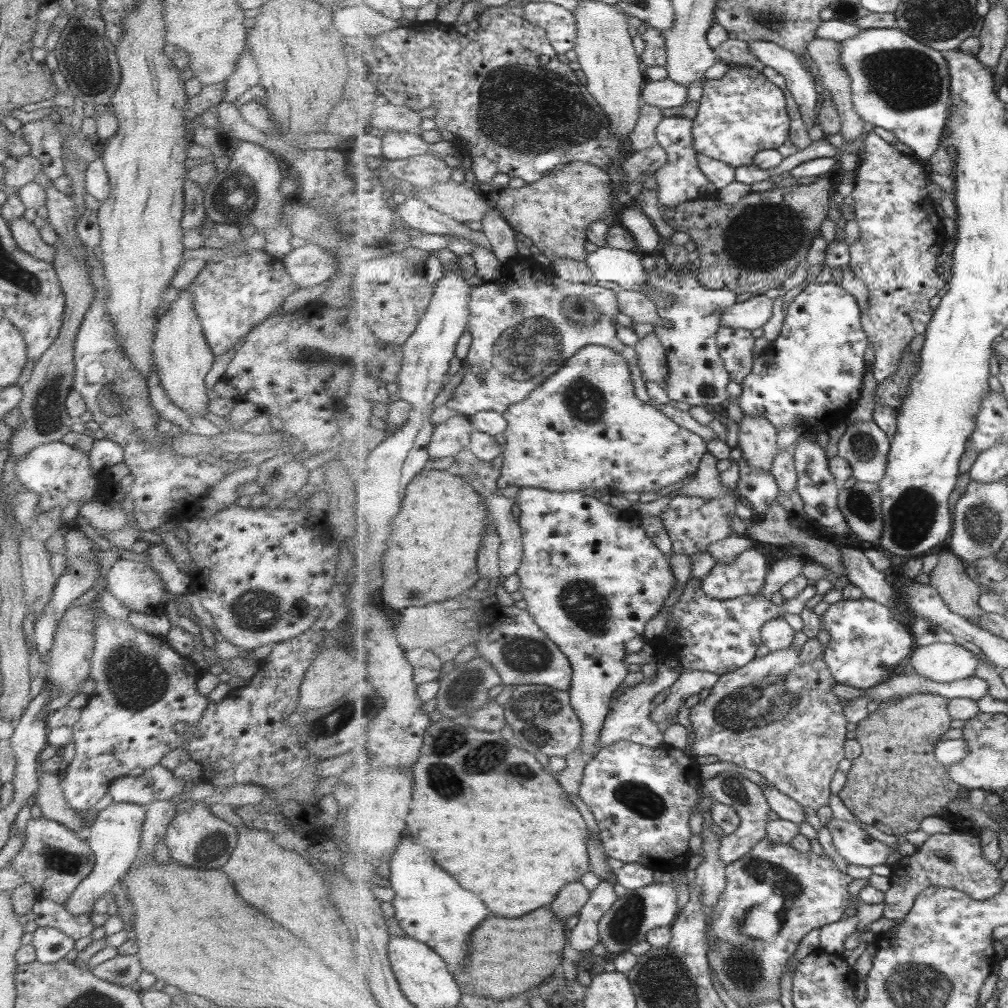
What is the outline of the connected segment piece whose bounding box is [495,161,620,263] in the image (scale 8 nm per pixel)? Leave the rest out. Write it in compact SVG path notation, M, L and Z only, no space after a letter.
M581 161L565 165L537 182L525 184L518 189L508 187L499 193L499 200L495 205L498 212L508 220L516 232L522 233L525 237L531 239L533 245L546 255L551 262L559 260L559 258L570 258L581 263L585 262L590 255L587 248L585 248L588 240L587 229L593 223L603 220L604 217L613 216L615 221L618 220L620 212L616 200L613 198L611 176L607 174L605 169Z

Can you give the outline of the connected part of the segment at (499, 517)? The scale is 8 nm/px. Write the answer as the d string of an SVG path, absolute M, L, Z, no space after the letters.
M499 492L491 493L486 500L486 508L490 510L494 525L497 527L500 544L500 567L502 576L516 574L521 568L524 557L524 532L520 525L520 517L513 516L513 504L516 498L507 498Z

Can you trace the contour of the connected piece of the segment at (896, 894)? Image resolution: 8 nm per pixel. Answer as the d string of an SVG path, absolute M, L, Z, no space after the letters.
M958 832L929 835L927 840L917 847L916 852L902 857L889 867L891 885L886 891L884 908L884 917L889 920L903 920L914 908L917 897L927 887L946 886L984 901L997 896L1004 890L1006 883L995 863L987 862L987 858L983 856L979 837Z

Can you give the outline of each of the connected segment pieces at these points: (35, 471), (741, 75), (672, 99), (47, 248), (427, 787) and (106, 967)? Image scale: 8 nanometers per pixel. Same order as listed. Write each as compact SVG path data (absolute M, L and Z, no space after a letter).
M61 441L47 442L32 448L22 458L16 460L15 478L21 482L23 489L34 492L38 496L37 510L45 512L52 508L65 508L71 502L83 500L112 500L114 483L105 470L99 470L92 475L88 453L81 452L71 445Z
M729 66L721 79L703 82L693 134L701 154L710 155L735 168L754 164L756 153L783 146L791 136L787 98L762 73L749 66Z
M670 78L645 83L642 91L643 103L661 108L679 108L687 102L689 90Z
M15 219L9 220L7 223L11 237L16 246L23 252L30 254L35 259L45 263L53 263L53 248L49 244L45 244L39 238L38 229L27 220Z
M441 719L429 726L424 740L422 754L418 763L413 766L417 782L415 782L414 790L415 802L411 808L411 816L407 820L409 834L411 834L411 838L415 838L415 842L423 842L423 846L427 846L427 852L431 854L431 858L435 858L435 862L439 862L439 866L443 866L443 870L447 870L449 874L455 874L455 878L459 878L459 882L463 882L463 886L467 886L467 890L475 890L483 898L483 902L489 904L487 908L493 914L505 916L505 918L521 918L541 906L551 904L565 884L581 880L581 876L590 871L588 842L591 832L587 828L581 812L577 810L567 792L557 781L556 775L549 774L547 768L539 764L539 760L533 753L519 748L514 741L505 740L499 735L499 732L487 732L474 727L460 726L454 720L447 719Z
M135 953L124 956L117 954L111 960L101 962L90 971L101 980L117 986L129 987L143 970L135 955Z

